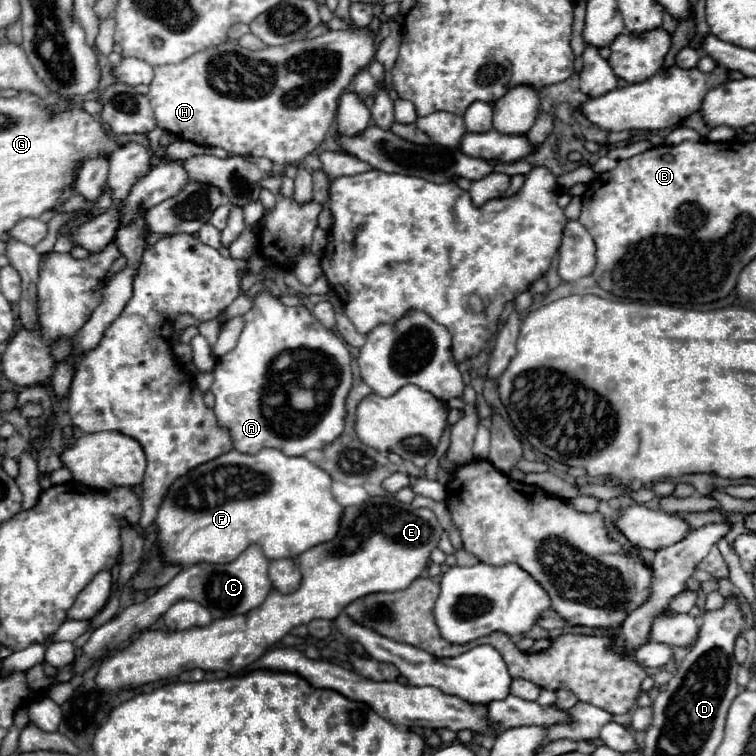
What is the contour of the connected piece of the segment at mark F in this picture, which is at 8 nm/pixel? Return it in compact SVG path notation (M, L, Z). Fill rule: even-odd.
M275 448L261 450L253 456L229 450L227 454L201 464L187 476L175 480L171 492L167 494L167 500L163 500L155 518L159 532L157 540L159 544L163 544L167 560L175 560L175 564L185 566L197 562L231 562L251 544L261 544L263 554L269 560L295 558L321 542L333 540L339 532L343 506L335 500L331 484L333 478L303 456L291 458Z

